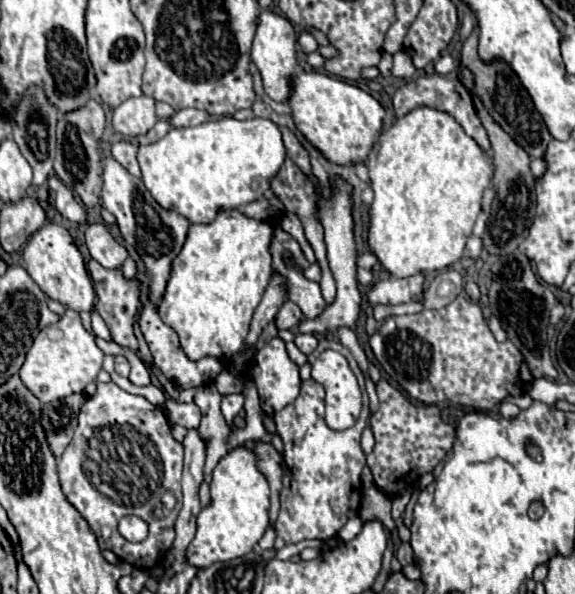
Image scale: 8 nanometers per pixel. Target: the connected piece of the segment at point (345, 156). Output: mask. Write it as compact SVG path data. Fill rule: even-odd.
M316 71L294 75L292 97L288 105L292 107L294 123L304 133L304 137L314 147L318 147L332 163L350 167L366 161L386 115L384 107L370 93L348 81L334 79L326 73Z

